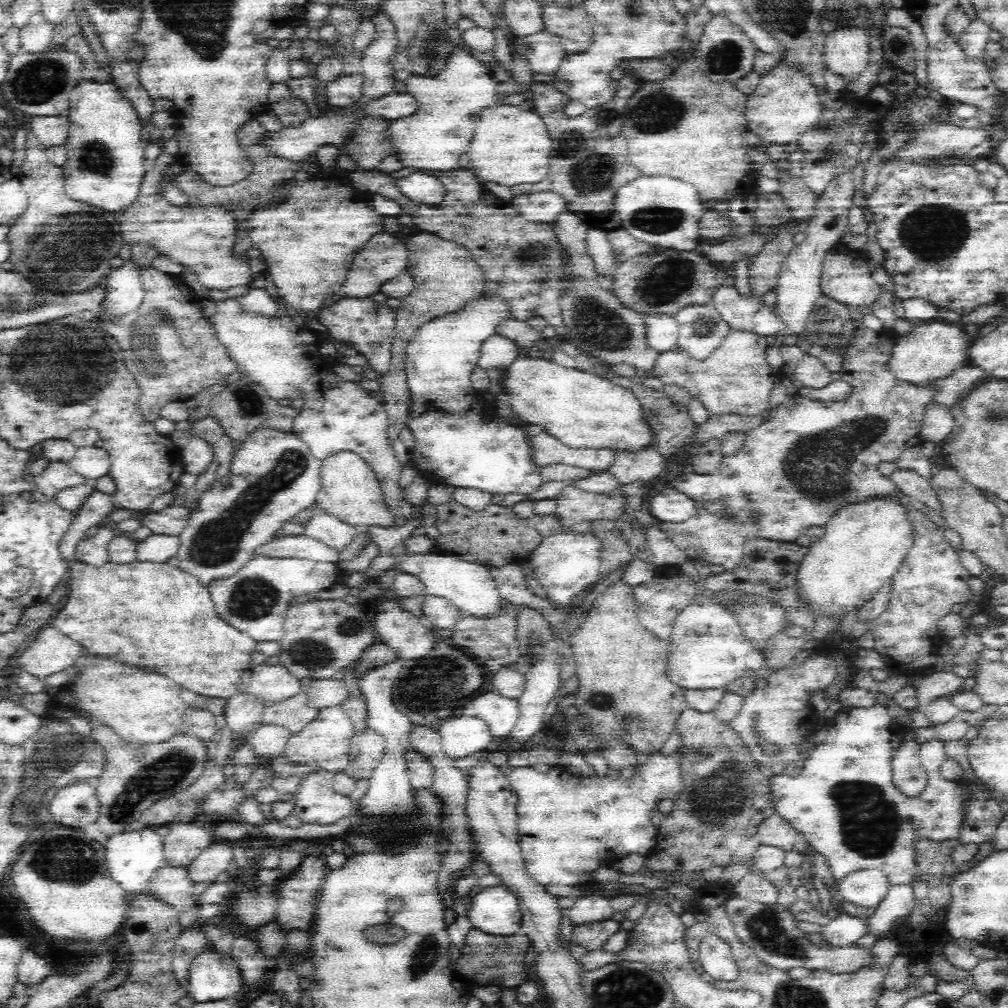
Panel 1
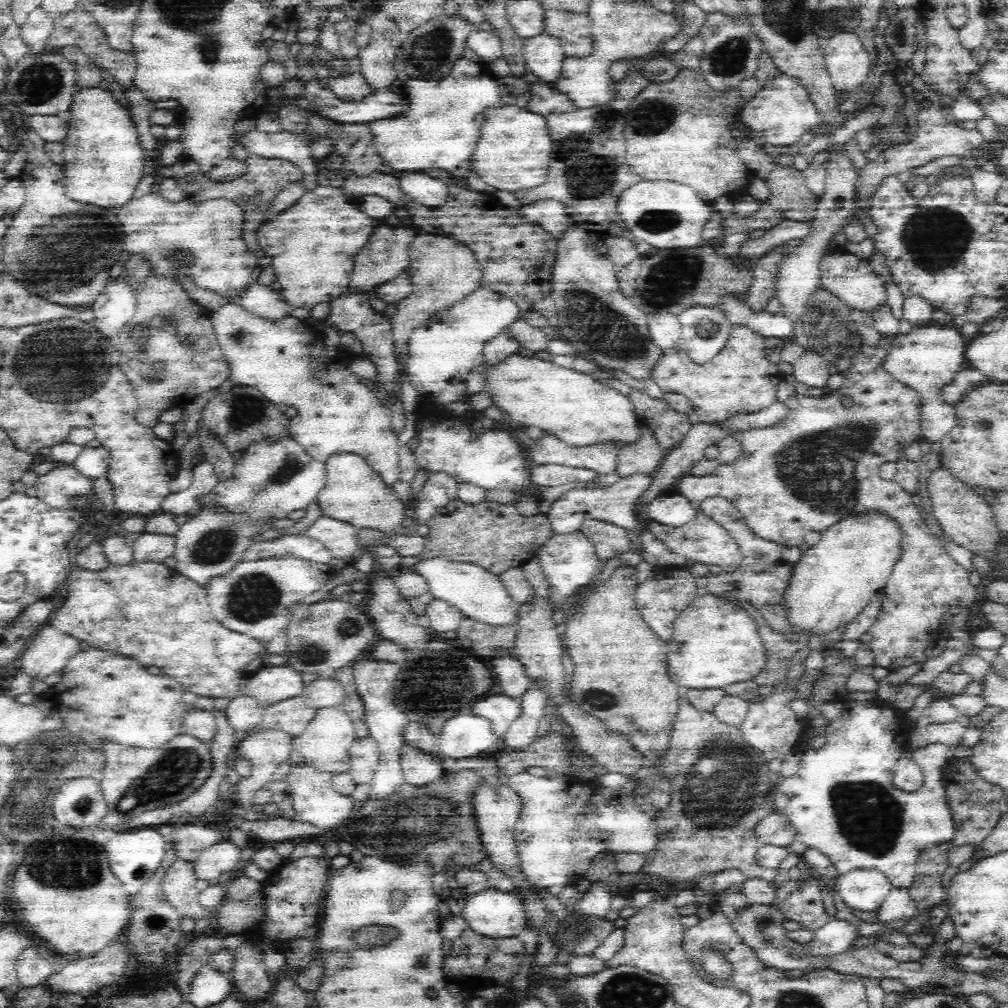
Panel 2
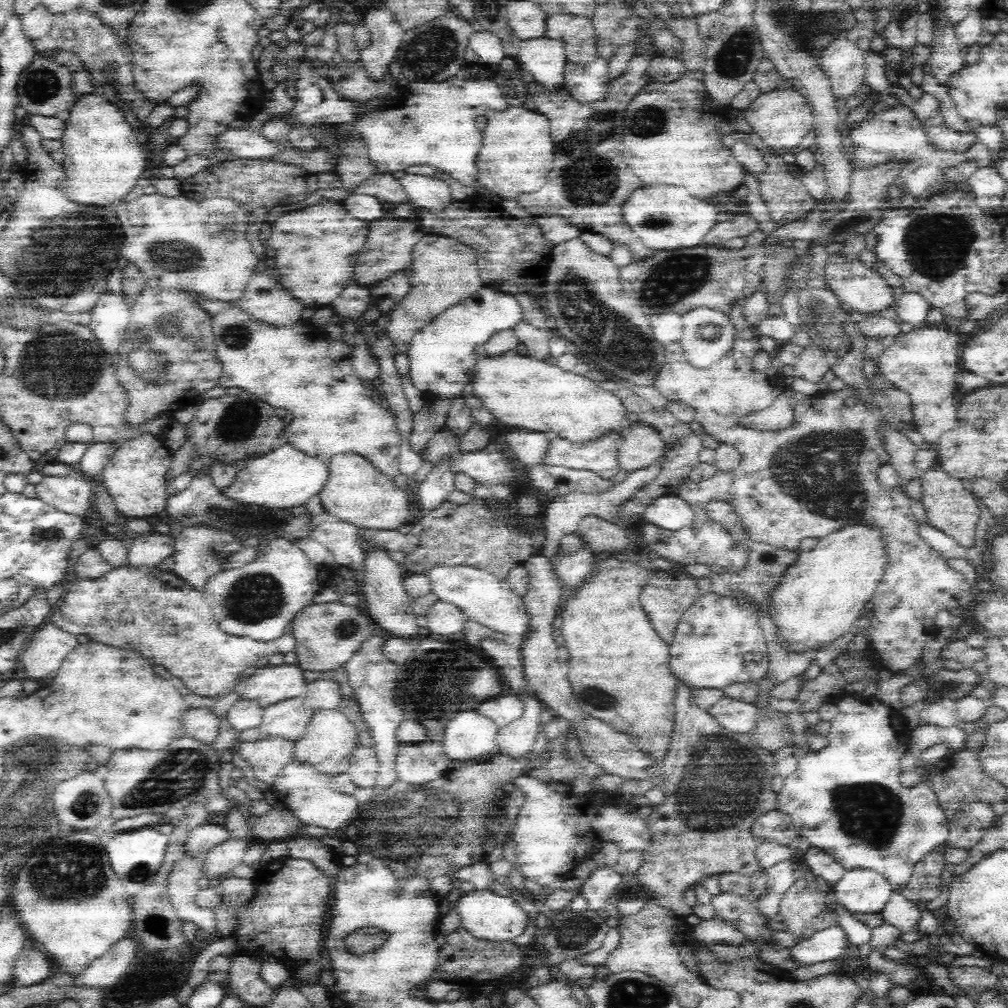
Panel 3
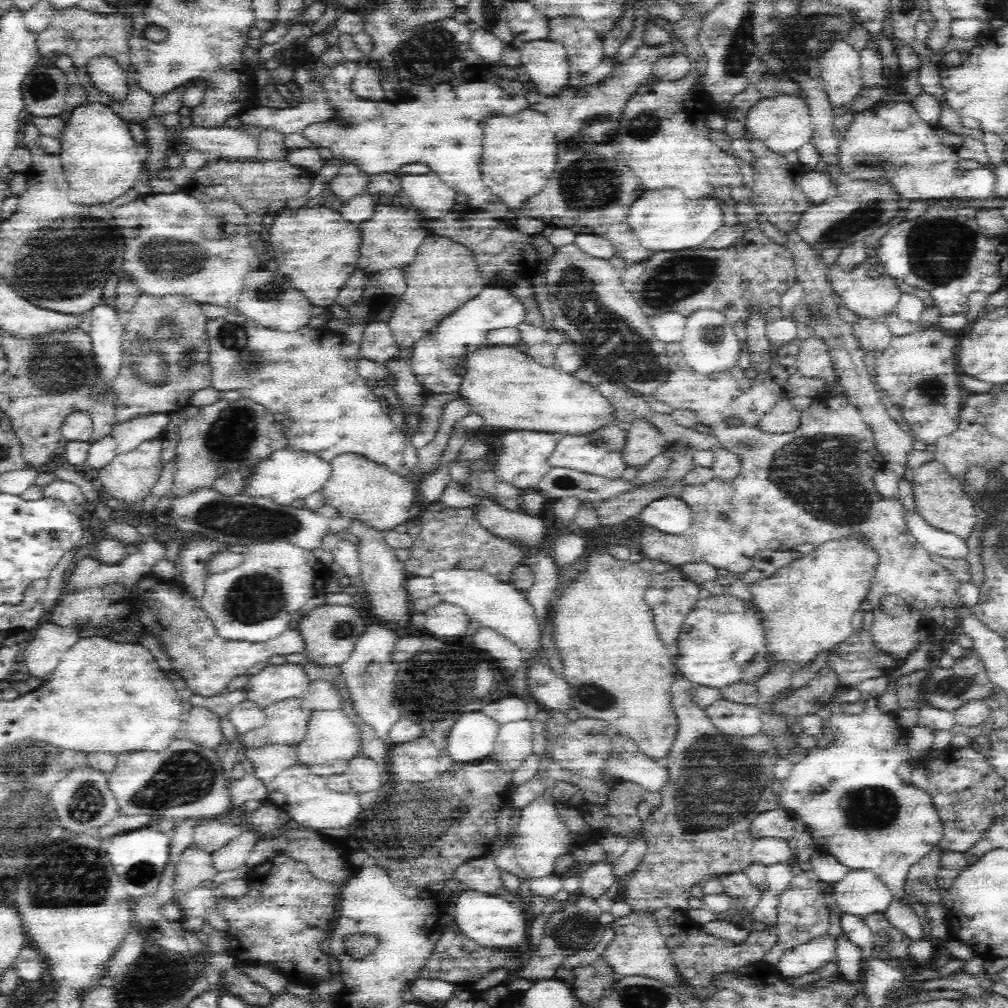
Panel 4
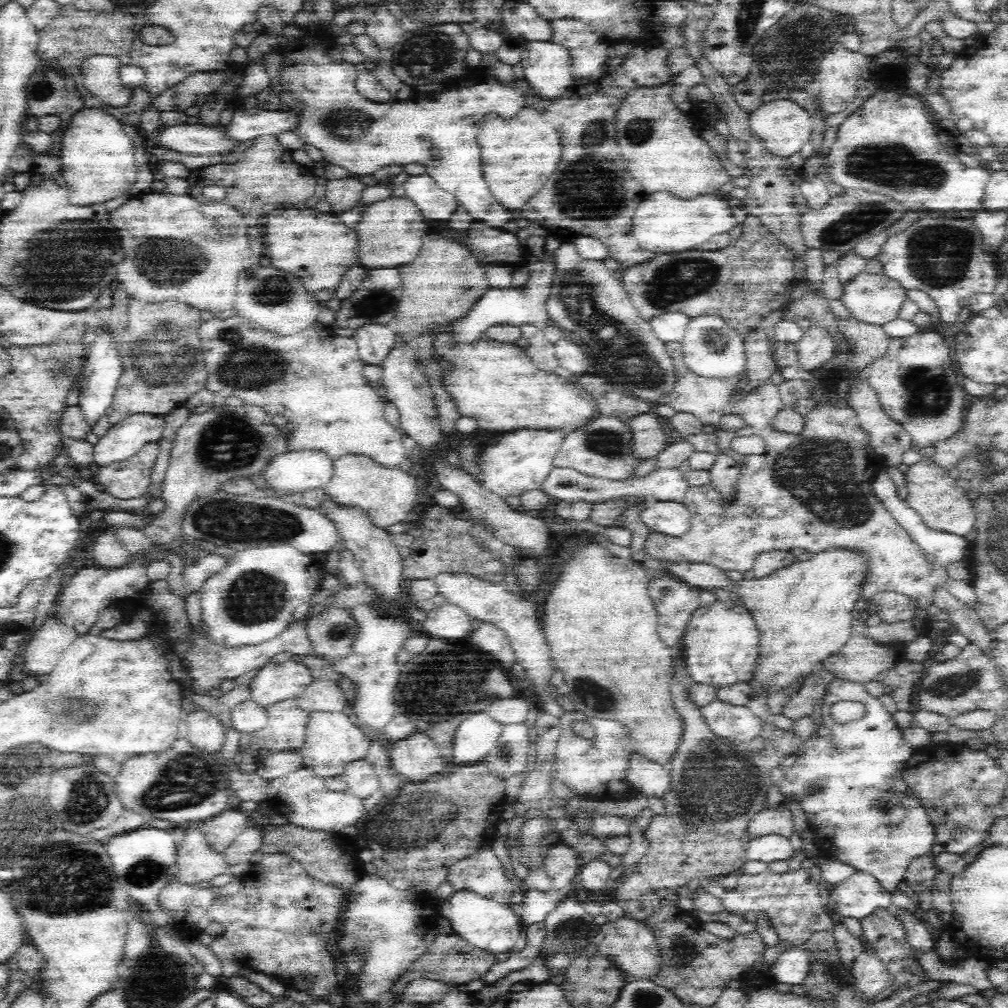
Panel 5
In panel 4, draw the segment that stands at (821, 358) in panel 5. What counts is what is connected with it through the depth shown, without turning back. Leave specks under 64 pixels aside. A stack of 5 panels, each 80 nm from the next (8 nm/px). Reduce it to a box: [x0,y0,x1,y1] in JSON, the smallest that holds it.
[795,336,831,378]

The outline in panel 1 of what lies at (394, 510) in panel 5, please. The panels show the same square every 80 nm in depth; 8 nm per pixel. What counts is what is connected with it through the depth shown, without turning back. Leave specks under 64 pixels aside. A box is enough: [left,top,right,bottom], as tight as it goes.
[316,451,394,529]

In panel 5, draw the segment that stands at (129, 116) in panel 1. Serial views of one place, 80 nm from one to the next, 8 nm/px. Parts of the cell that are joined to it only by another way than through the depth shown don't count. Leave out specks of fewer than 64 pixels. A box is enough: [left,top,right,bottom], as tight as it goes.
[59,108,139,206]

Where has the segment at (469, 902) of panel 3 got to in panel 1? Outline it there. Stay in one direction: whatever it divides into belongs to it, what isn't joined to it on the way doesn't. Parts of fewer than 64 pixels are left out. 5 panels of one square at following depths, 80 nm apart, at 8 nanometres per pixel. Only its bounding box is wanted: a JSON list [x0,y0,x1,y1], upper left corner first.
[467,886,521,936]

